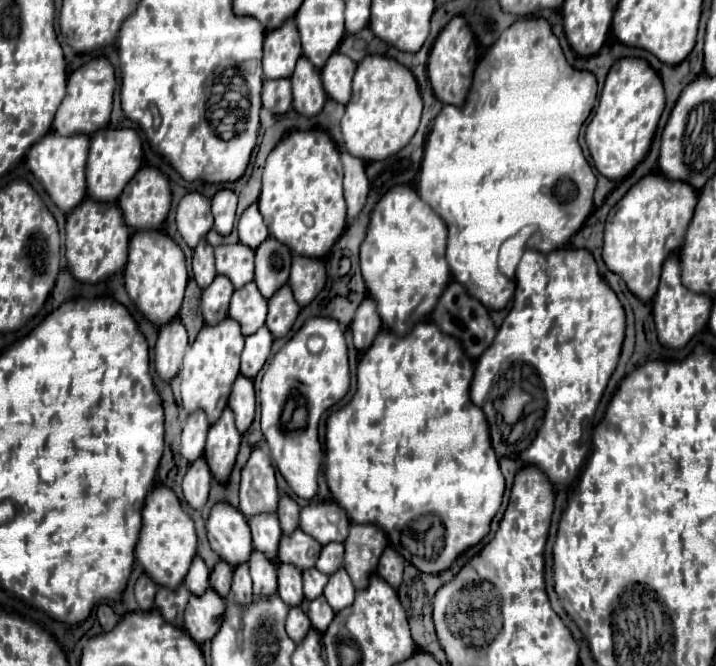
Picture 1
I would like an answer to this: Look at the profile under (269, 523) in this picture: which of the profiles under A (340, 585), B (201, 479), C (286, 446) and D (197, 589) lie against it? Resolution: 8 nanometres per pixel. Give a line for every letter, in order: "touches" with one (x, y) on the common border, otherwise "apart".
A: apart
B: apart
C: apart
D: apart

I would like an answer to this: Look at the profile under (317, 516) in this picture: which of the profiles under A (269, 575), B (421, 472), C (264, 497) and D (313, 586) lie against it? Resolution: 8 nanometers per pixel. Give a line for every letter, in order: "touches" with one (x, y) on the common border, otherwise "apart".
A: apart
B: touches (342, 508)
C: apart
D: apart

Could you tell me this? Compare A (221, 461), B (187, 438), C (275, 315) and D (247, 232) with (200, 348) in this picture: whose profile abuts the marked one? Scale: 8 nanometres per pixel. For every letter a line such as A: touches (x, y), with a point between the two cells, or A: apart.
A: touches (219, 416)
B: touches (204, 414)
C: apart
D: apart

